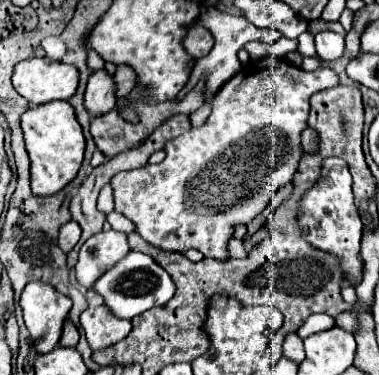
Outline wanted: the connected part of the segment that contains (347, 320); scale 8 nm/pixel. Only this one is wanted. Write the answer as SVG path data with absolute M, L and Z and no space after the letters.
M342 312L342 314L336 318L336 324L338 324L340 328L348 330L348 332L354 332L358 320L356 320L356 314L354 314L354 312Z

